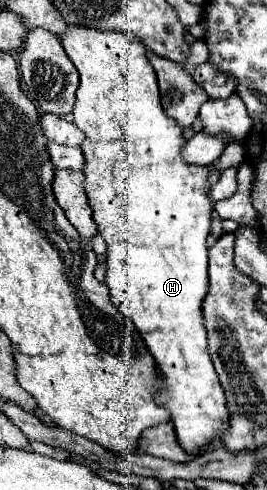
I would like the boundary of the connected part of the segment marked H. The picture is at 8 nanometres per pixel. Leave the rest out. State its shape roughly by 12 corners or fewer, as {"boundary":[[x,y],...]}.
{"boundary":[[67,27],[111,301],[187,453],[229,429],[207,351],[209,167],[145,45]]}

